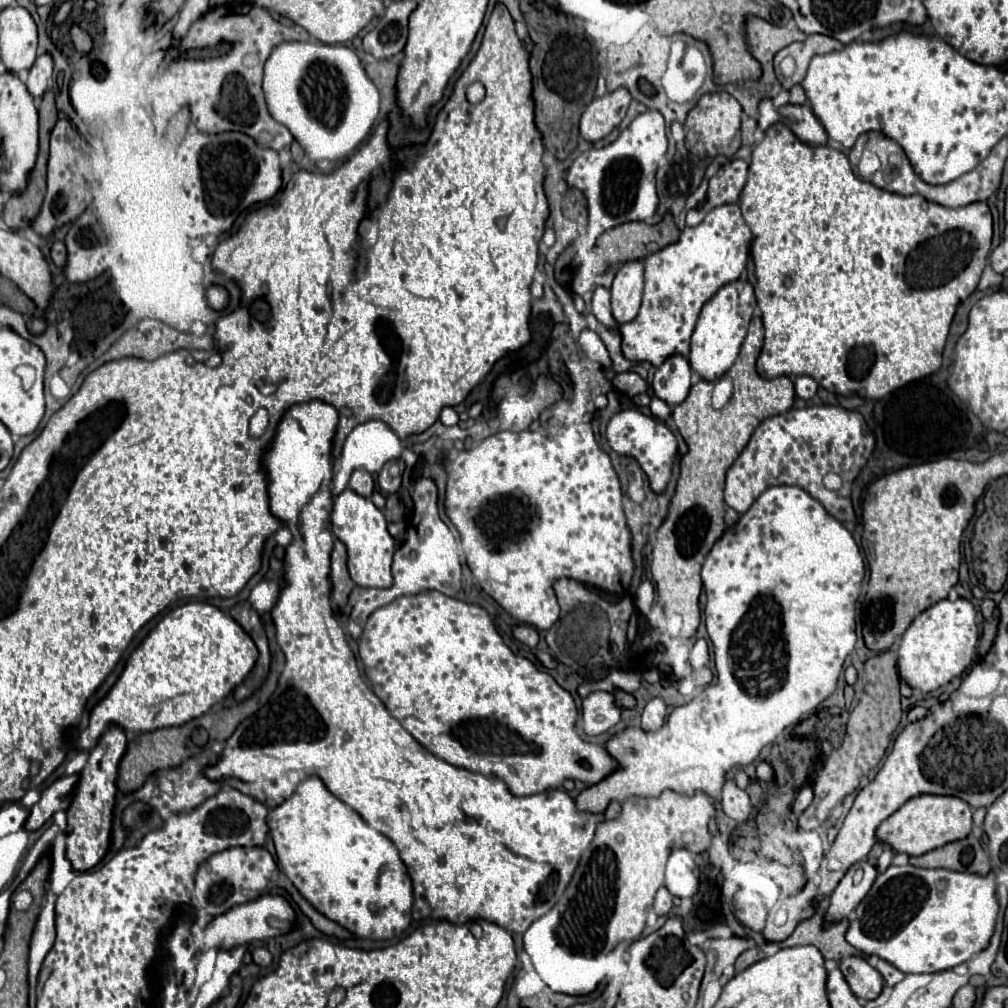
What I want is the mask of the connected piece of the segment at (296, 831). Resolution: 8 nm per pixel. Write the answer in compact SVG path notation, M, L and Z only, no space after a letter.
M318 777L304 779L290 799L270 809L268 827L282 871L316 911L364 939L392 939L408 929L414 893L396 845L370 829Z

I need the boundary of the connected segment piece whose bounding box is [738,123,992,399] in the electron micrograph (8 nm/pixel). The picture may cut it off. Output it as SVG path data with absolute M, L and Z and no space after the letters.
M774 123L766 131L764 139L754 147L752 159L750 159L750 171L748 171L746 185L740 193L738 205L740 205L742 215L754 235L750 259L748 259L748 283L754 287L766 331L764 347L762 347L762 353L756 363L758 373L768 381L774 377L779 378L780 375L788 375L788 377L808 375L818 385L822 385L824 389L828 389L836 395L856 393L858 397L864 397L864 399L882 399L882 397L886 397L888 389L896 391L896 389L920 379L920 373L924 373L924 369L932 369L932 365L928 365L928 357L924 357L924 361L920 361L920 353L916 353L916 357L912 357L912 361L908 361L908 357L904 357L904 349L908 349L908 345L904 345L904 325L908 325L908 321L904 321L904 317L908 317L908 313L916 313L916 317L920 317L920 309L908 309L908 277L904 277L904 261L908 261L908 257L912 257L912 253L916 253L916 249L920 249L920 245L924 245L924 241L936 241L936 237L940 237L940 233L952 233L952 229L960 229L960 233L968 233L968 237L972 237L972 241L976 241L976 261L980 261L980 265L986 265L986 255L990 251L990 243L992 243L992 215L990 215L990 209L986 203L978 201L978 203L970 203L970 205L952 209L952 207L942 207L932 201L926 201L922 195L904 197L904 195L884 191L868 181L860 181L852 173L846 153L832 149L828 145L806 145L784 123Z

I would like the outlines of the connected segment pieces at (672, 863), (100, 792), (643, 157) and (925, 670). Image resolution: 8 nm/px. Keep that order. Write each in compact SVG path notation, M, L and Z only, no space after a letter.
M688 849L672 851L666 863L666 887L674 897L694 897L698 891L698 867Z
M108 727L96 747L88 755L88 763L80 773L80 783L74 791L72 805L68 807L66 827L66 855L76 871L92 869L106 853L110 843L112 809L116 799L116 773L118 763L126 751L126 737L120 727Z
M646 111L638 115L620 137L602 147L590 149L576 157L568 171L568 185L578 187L588 201L588 237L594 241L606 229L628 223L628 221L646 221L654 215L658 207L658 195L654 185L654 173L658 161L666 155L668 139L664 117L658 111Z
M942 599L922 611L902 635L898 647L898 671L910 687L918 687L922 691L934 691L944 687L950 679L962 675L978 647L978 625L976 625L976 609L968 599Z

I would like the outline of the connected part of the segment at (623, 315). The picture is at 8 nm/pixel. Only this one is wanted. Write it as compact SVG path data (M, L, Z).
M628 261L624 263L612 281L612 315L618 323L628 323L638 315L644 285L644 263Z

